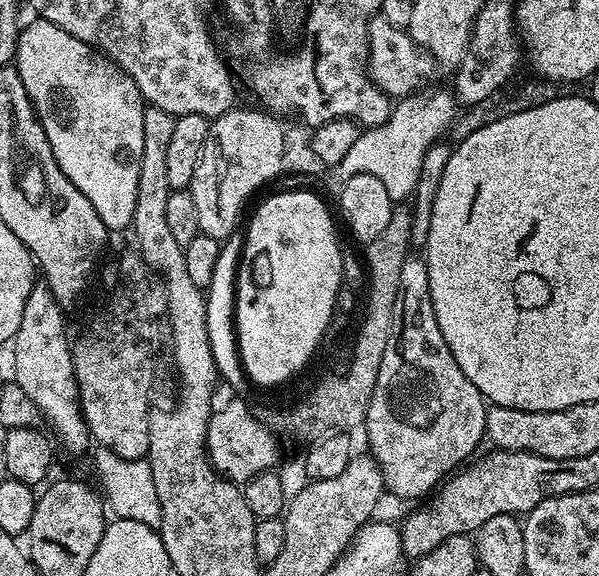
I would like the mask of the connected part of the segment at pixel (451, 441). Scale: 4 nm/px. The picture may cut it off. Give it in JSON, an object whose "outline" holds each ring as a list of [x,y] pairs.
{"outline":[[[408,255],[405,267],[401,267],[393,327],[389,343],[385,343],[385,355],[381,355],[381,367],[377,371],[377,383],[369,399],[365,422],[367,445],[371,448],[368,450],[379,464],[386,492],[396,493],[399,497],[426,498],[444,478],[456,472],[457,467],[468,460],[466,457],[479,444],[484,444],[488,408],[481,391],[477,391],[477,387],[469,383],[465,371],[457,367],[453,351],[449,351],[449,343],[445,343],[445,335],[441,335],[441,327],[437,327],[437,315],[429,295],[426,260],[422,256]]]}

